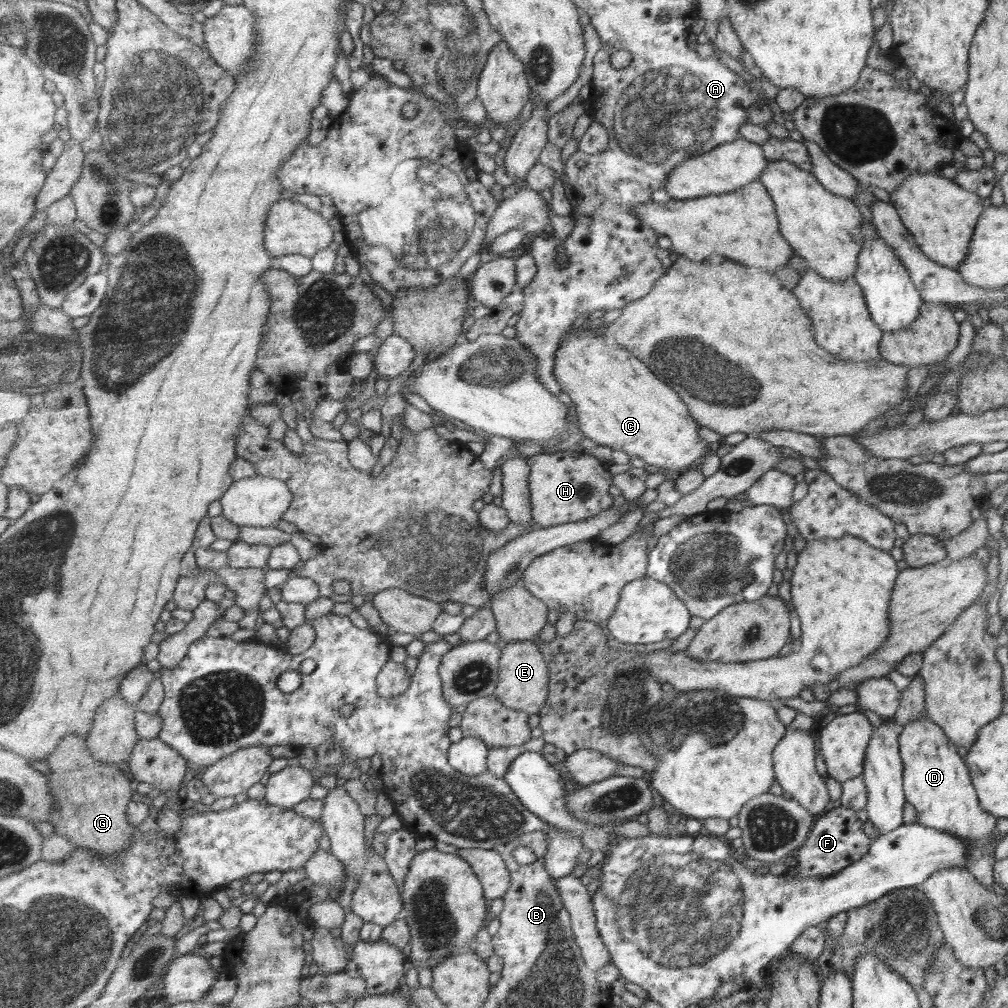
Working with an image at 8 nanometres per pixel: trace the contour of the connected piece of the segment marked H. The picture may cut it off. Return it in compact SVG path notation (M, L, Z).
M571 448L556 453L537 453L527 460L530 466L530 489L532 492L532 517L540 527L553 527L560 524L576 523L591 519L600 512L607 511L613 506L609 488L613 486L613 475L609 472L608 464L586 453L574 452Z

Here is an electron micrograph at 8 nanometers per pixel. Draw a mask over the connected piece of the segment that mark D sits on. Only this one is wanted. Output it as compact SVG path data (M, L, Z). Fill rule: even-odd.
M924 714L899 727L897 742L903 766L902 791L905 800L917 813L917 823L961 839L968 848L966 871L984 887L994 885L992 866L995 862L993 848L997 842L996 817L979 808L968 769L959 758L956 746Z

